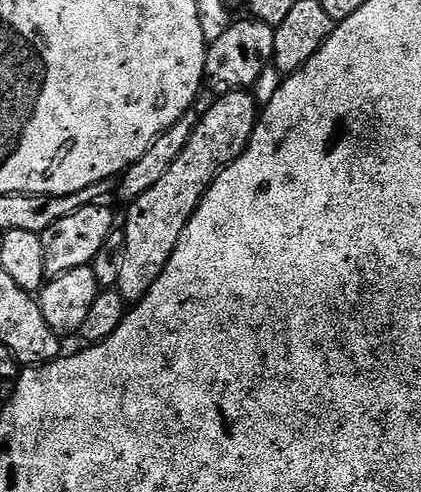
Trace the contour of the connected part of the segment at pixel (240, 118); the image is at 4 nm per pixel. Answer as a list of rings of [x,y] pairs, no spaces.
[[[228,91],[208,107],[204,116],[196,119],[196,128],[178,153],[174,165],[142,197],[128,208],[128,224],[122,227],[124,250],[118,264],[118,290],[125,304],[141,303],[150,293],[154,281],[170,261],[190,217],[198,209],[202,197],[220,173],[244,155],[258,122],[258,103],[248,91]]]

